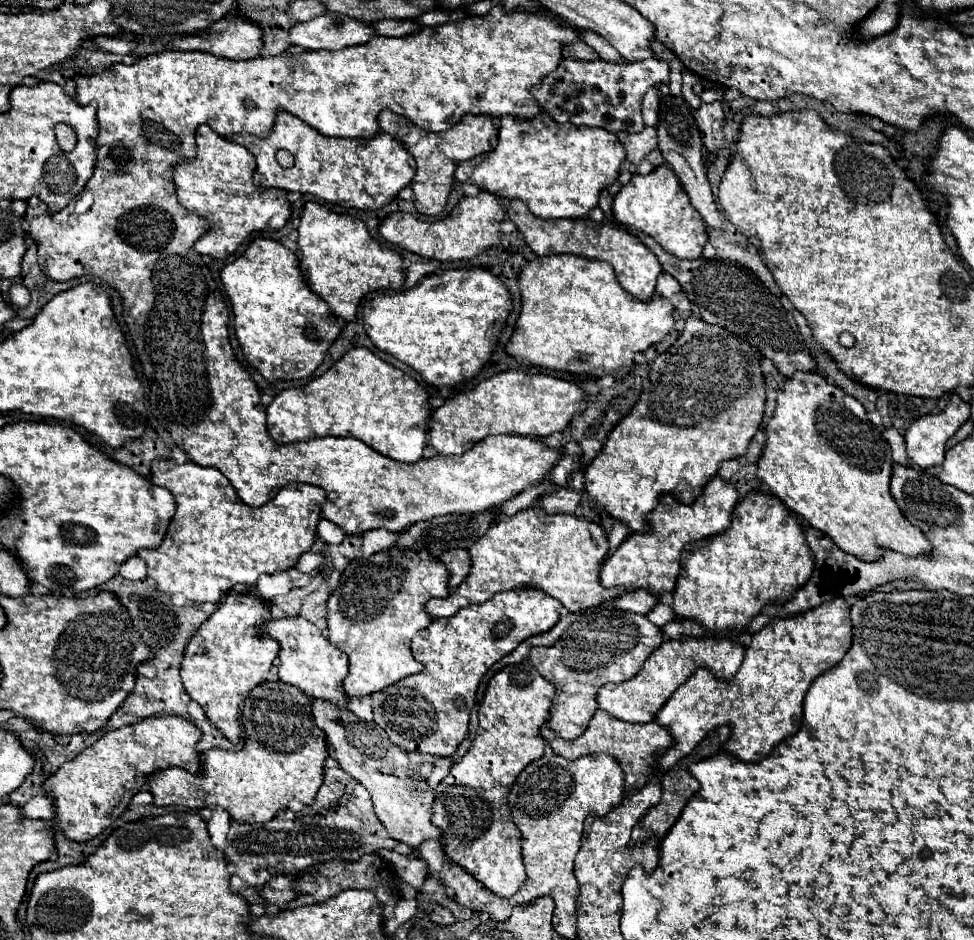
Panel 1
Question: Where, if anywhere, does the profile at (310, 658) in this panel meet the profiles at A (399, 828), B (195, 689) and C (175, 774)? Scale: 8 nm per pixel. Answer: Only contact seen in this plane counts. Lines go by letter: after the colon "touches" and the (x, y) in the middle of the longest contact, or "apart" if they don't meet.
A: touches (330, 702)
B: touches (270, 636)
C: touches (297, 687)

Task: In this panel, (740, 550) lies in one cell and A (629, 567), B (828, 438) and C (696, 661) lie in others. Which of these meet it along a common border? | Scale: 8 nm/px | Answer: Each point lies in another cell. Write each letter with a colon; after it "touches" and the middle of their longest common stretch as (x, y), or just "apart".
A: touches (699, 540)
B: touches (778, 498)
C: touches (729, 639)

